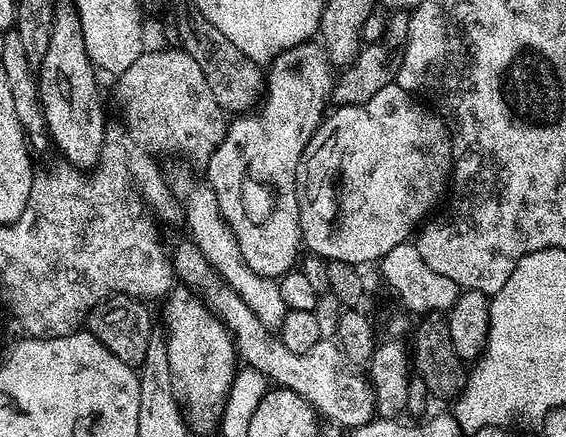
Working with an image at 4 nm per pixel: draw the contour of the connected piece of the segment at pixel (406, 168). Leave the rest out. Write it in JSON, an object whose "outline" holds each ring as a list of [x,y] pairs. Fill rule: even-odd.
{"outline":[[[396,83],[383,87],[381,91],[376,92],[371,99],[362,105],[343,105],[334,108],[322,120],[321,126],[317,129],[316,136],[318,138],[329,137],[329,146],[311,143],[302,151],[301,163],[304,172],[300,174],[299,184],[297,186],[301,239],[304,248],[306,250],[309,249],[308,252],[310,254],[323,257],[326,262],[342,261],[348,265],[356,265],[358,267],[364,266],[364,261],[380,262],[381,257],[387,255],[387,251],[391,251],[391,247],[406,244],[414,236],[418,226],[438,208],[438,206],[436,207],[437,200],[440,199],[441,192],[444,189],[446,192],[447,182],[450,180],[451,170],[453,168],[453,143],[449,139],[449,131],[445,128],[444,121],[437,116],[436,112],[430,111],[418,98],[408,93],[407,90],[400,89]]]}

